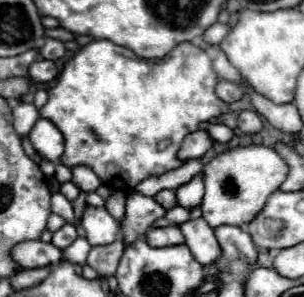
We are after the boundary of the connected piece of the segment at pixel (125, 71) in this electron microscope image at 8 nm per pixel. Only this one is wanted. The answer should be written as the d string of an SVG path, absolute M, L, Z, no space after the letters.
M95 39L81 47L65 63L61 75L57 77L57 85L49 89L49 101L43 105L39 115L51 119L65 137L65 153L61 155L63 165L87 165L95 171L103 185L127 193L147 177L159 177L181 167L183 161L177 151L181 149L183 139L197 131L201 123L229 111L229 105L215 95L217 81L219 77L213 71L213 61L193 43L181 43L163 59L149 61L129 57L129 49L107 39Z

